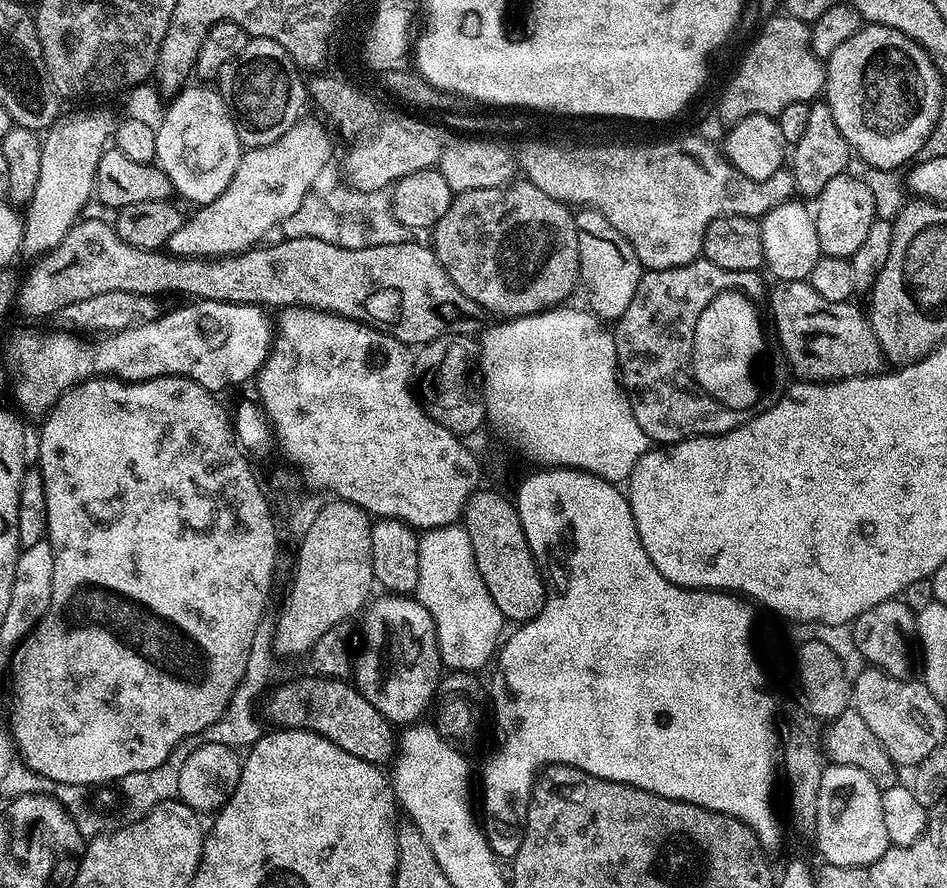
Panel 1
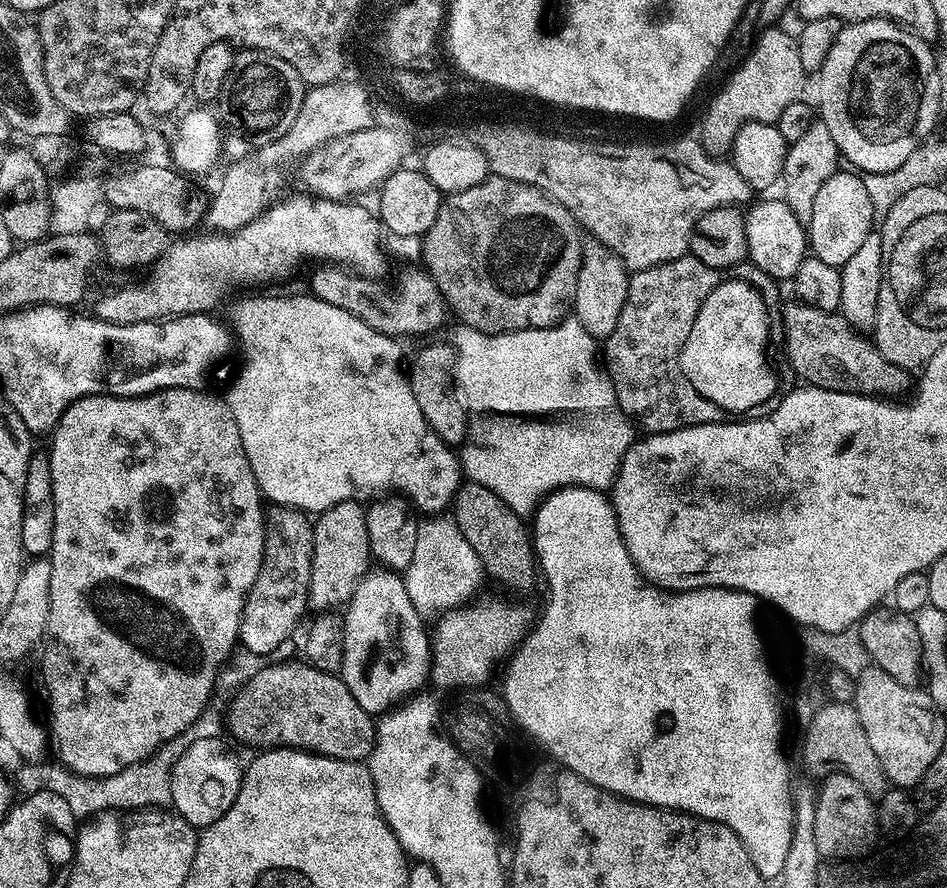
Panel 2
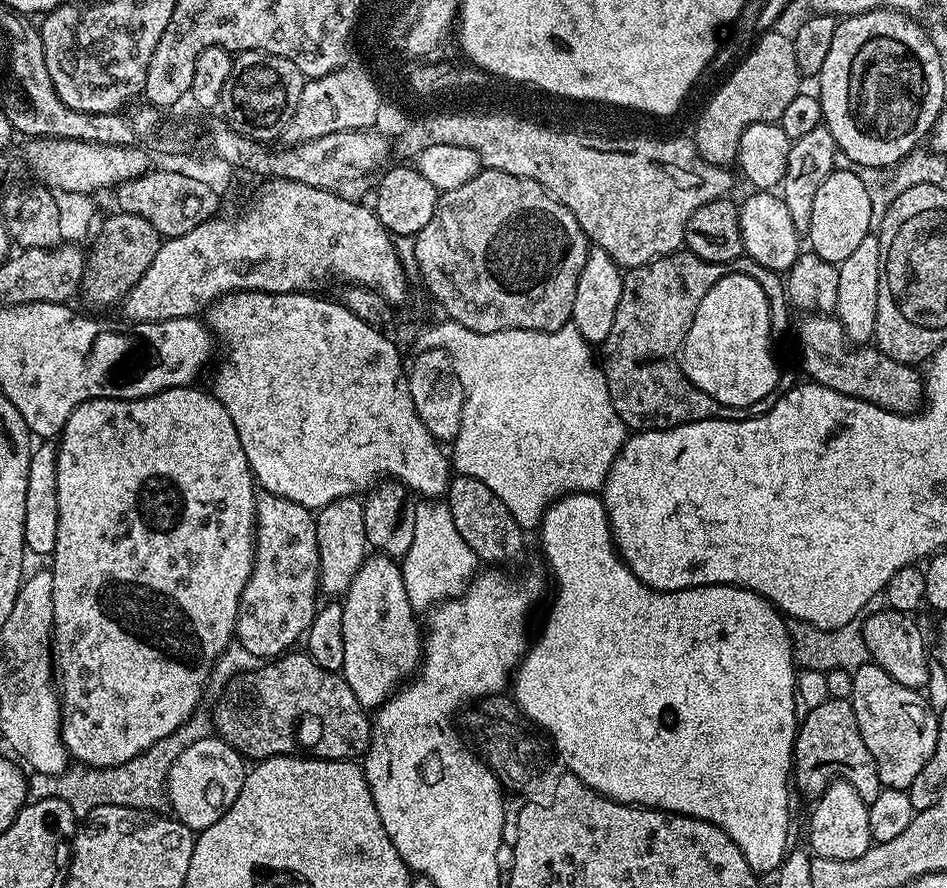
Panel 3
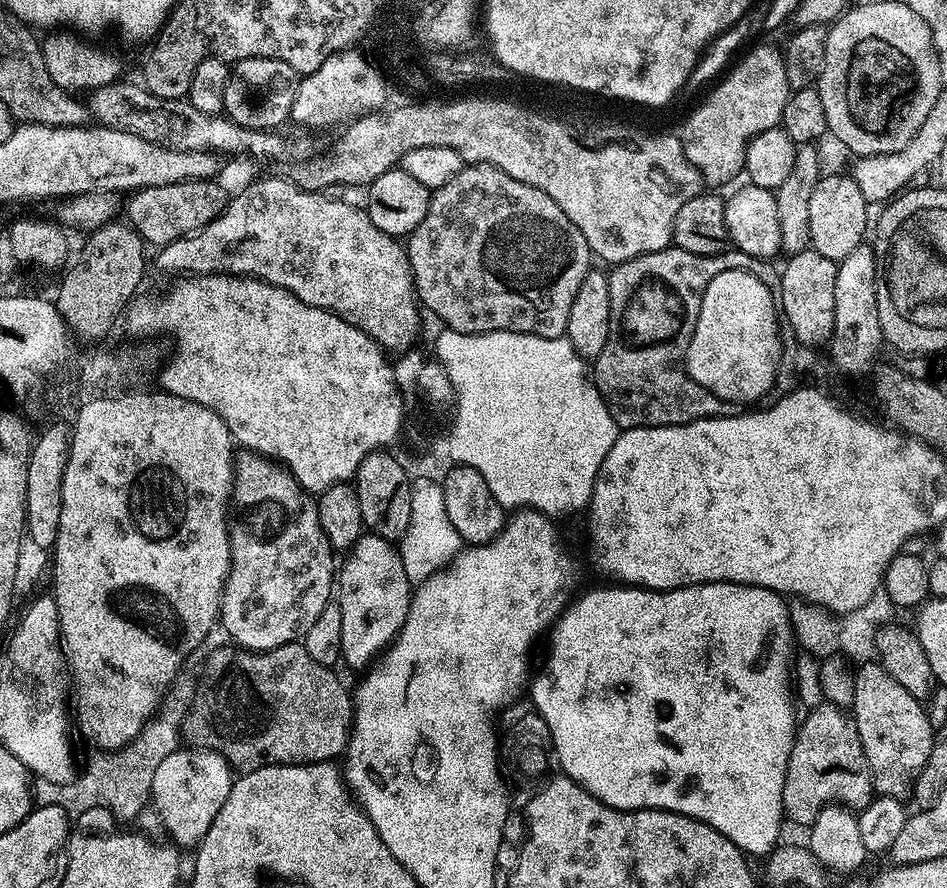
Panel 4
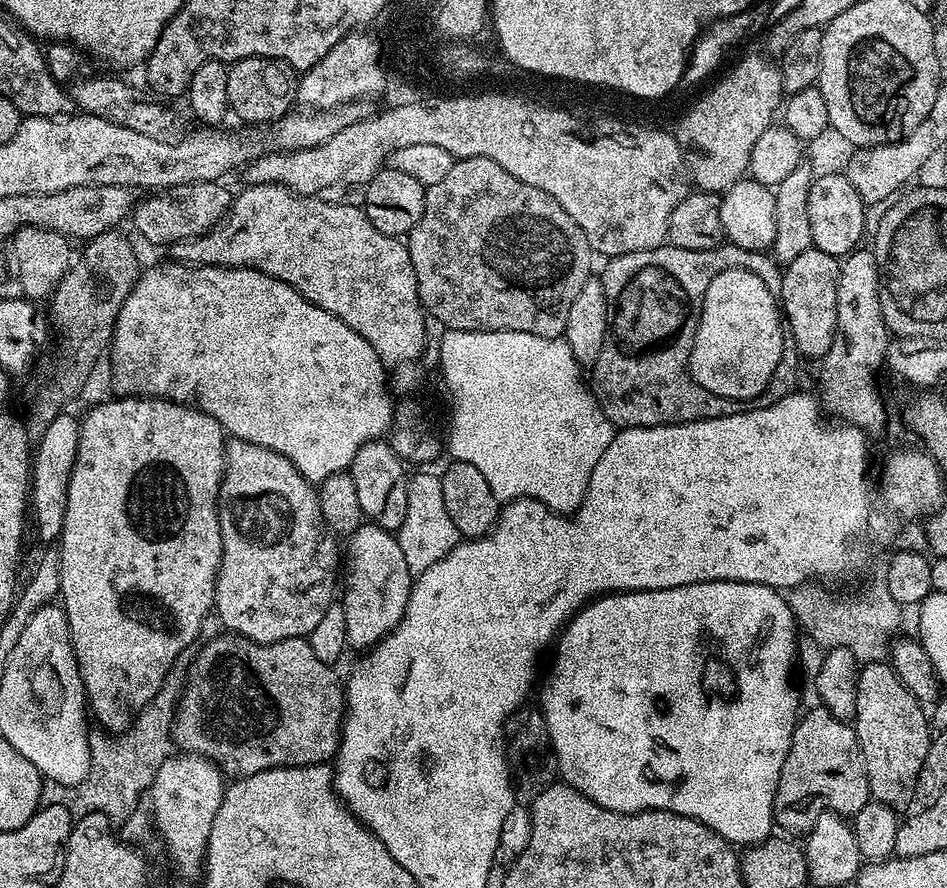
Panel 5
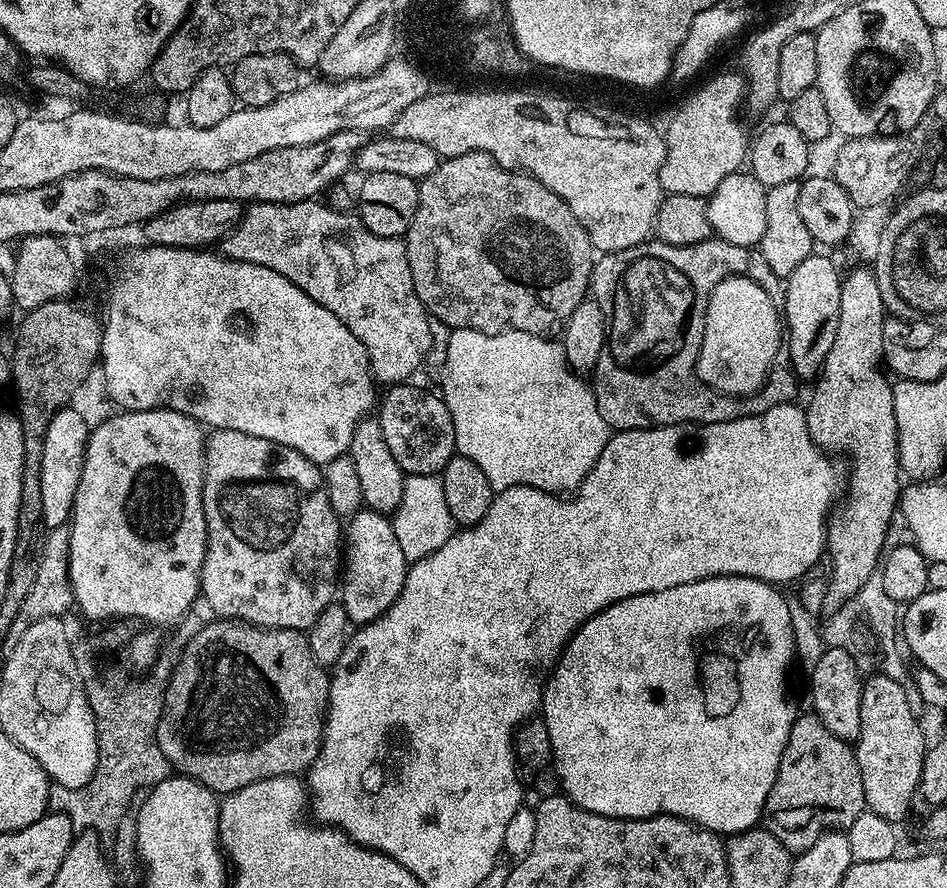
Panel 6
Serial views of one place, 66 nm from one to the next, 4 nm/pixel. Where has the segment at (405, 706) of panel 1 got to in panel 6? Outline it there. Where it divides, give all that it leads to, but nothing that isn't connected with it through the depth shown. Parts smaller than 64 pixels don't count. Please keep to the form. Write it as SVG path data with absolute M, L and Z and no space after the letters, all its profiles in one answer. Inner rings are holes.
M361 510L346 524L346 563L342 568L342 587L339 603L350 614L353 625L363 626L374 622L398 598L406 582L410 562L394 538L391 519L382 512Z

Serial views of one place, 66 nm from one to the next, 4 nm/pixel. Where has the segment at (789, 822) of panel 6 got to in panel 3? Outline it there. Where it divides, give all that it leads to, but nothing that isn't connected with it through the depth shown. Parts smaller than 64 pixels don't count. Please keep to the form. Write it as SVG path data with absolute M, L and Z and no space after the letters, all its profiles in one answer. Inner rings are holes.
M824 698L799 721L794 749L794 784L811 798L819 798L834 780L845 780L858 790L868 805L878 798L882 785L878 766L862 742L858 722L854 718L851 699Z

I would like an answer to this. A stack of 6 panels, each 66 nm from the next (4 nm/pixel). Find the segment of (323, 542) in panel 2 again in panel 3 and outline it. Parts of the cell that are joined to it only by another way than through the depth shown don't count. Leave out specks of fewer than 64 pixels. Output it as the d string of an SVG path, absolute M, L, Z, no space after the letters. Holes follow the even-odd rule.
M343 496L332 500L315 513L318 562L320 563L320 592L328 598L340 598L347 593L354 574L364 565L370 552L366 538L366 522L362 522L364 505L356 496Z

